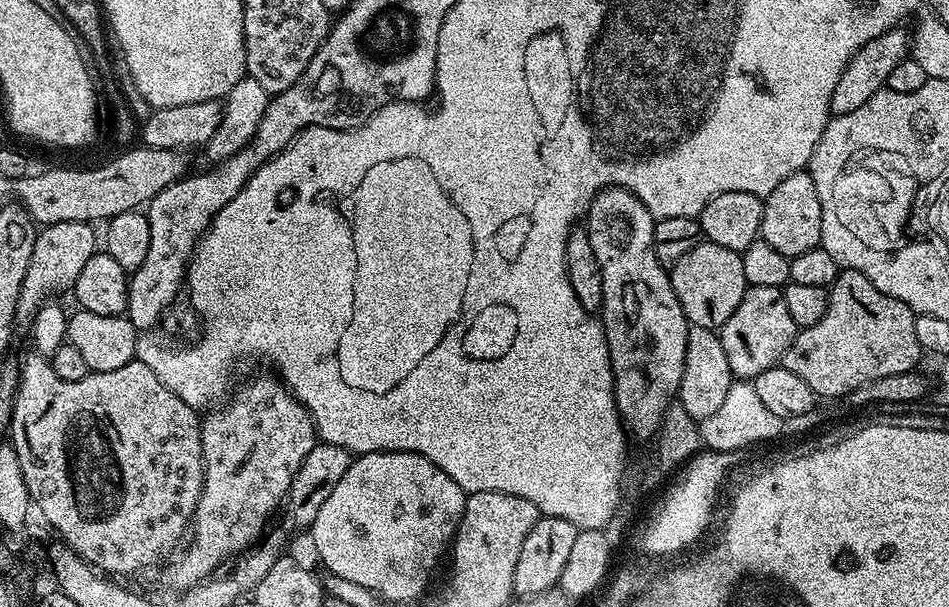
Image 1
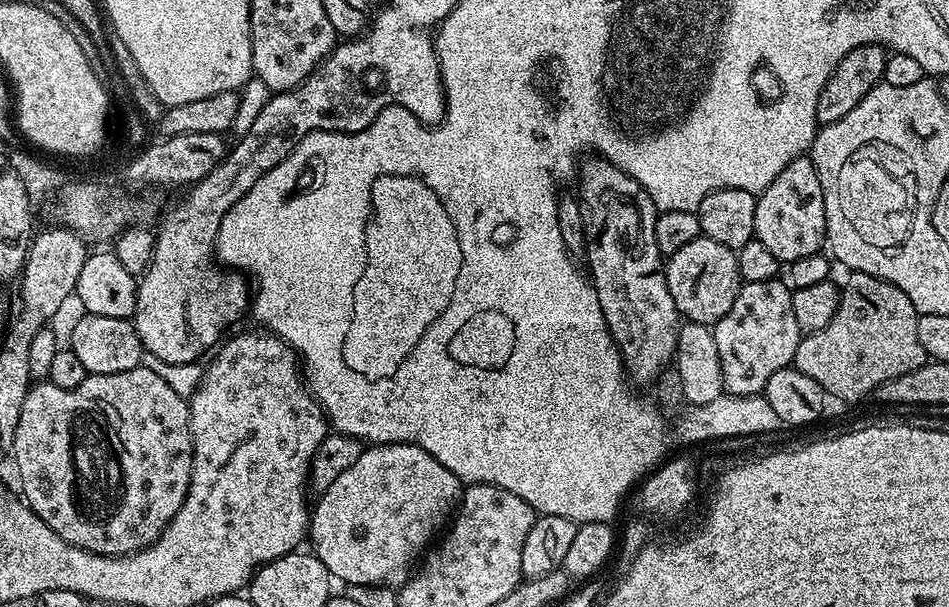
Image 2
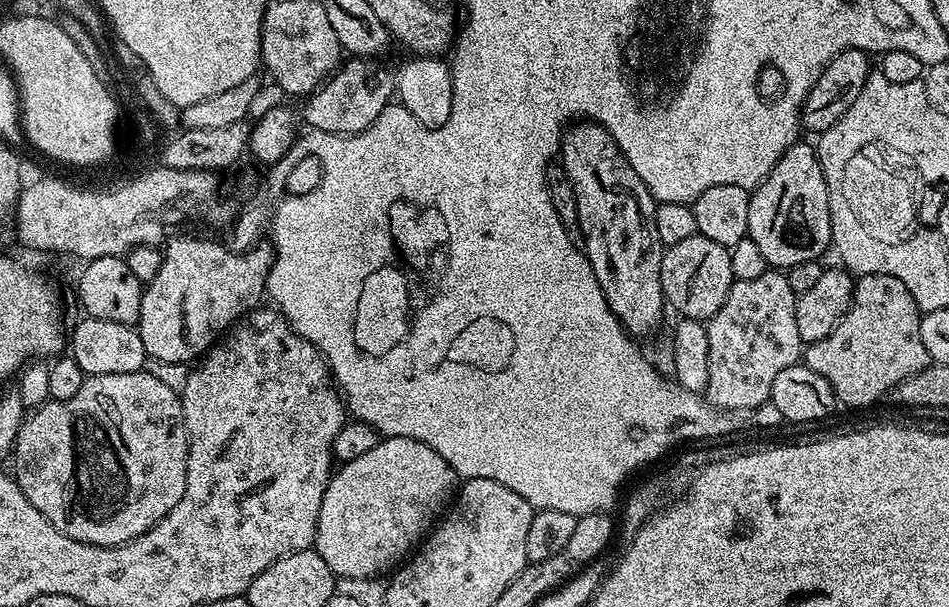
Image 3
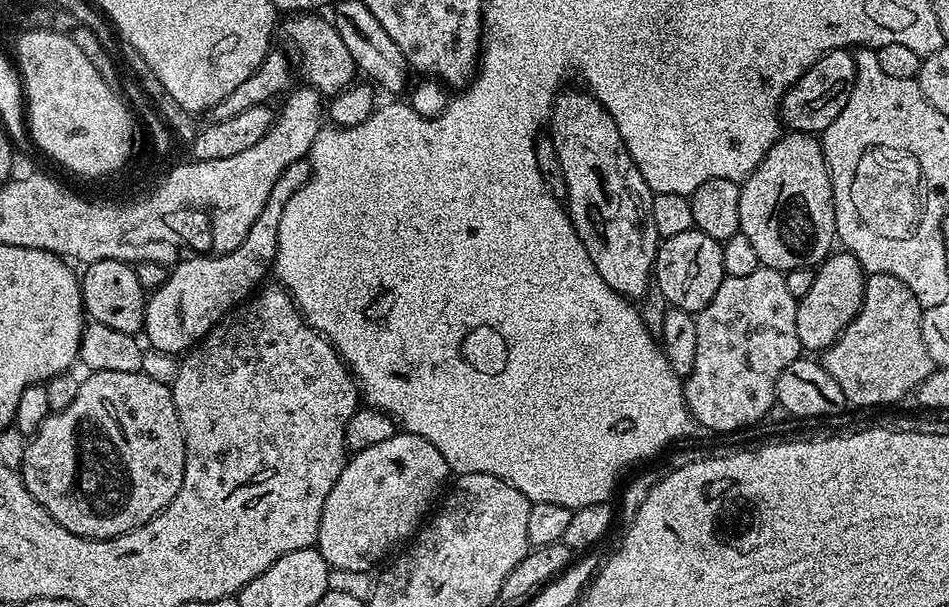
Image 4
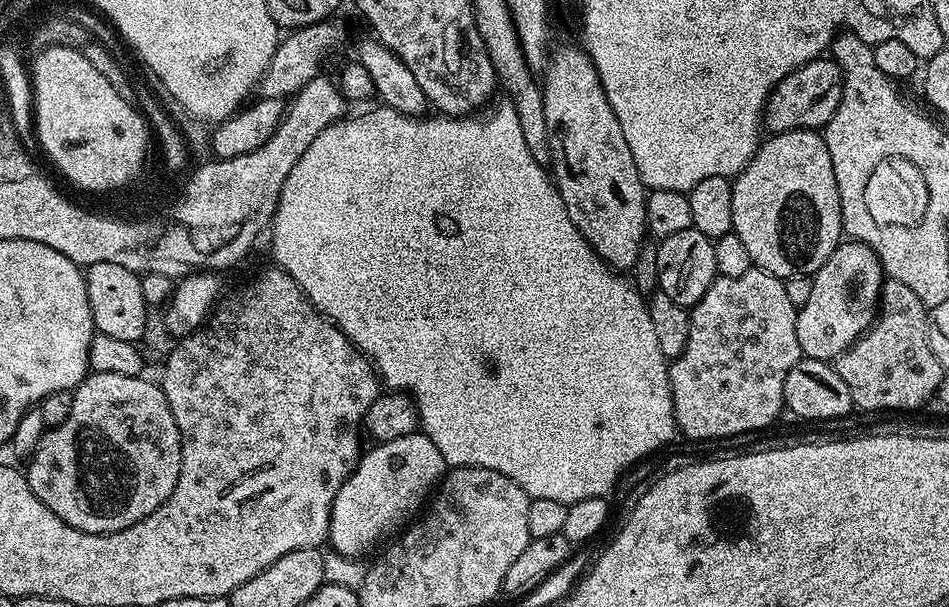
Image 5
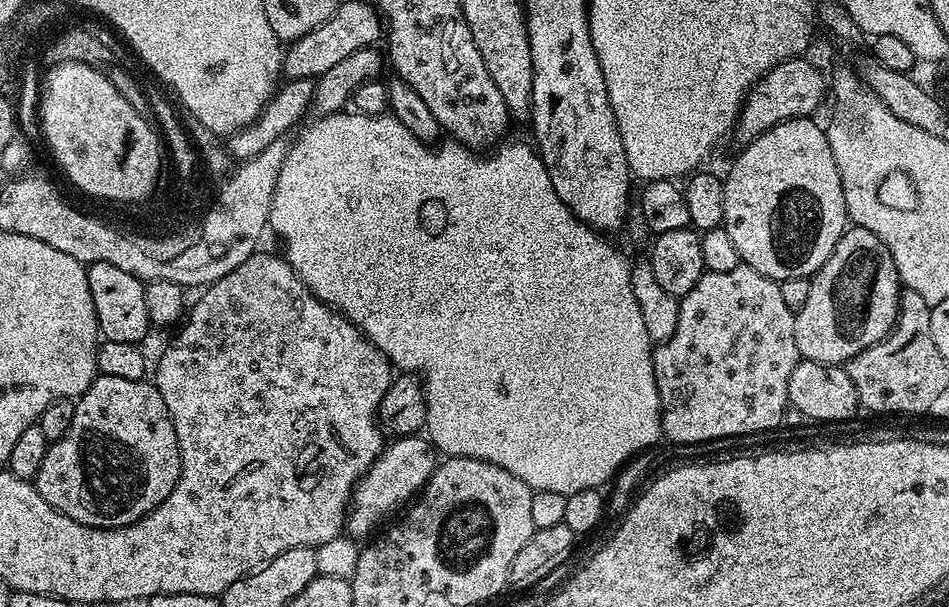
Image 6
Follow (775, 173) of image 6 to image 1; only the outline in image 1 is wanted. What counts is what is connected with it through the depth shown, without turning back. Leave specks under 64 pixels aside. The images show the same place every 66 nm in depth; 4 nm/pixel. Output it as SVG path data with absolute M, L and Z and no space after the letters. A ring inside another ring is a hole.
M801 170L790 174L768 196L763 197L764 213L760 236L778 250L778 254L789 258L806 254L806 250L821 247L822 202L818 202L818 190L814 190L814 178Z

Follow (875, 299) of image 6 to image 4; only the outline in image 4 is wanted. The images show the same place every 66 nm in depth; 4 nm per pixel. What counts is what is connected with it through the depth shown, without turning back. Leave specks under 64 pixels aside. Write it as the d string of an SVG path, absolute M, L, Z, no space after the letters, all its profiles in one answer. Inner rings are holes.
M836 250L816 268L814 286L796 305L798 314L798 338L805 353L820 354L831 346L846 330L846 326L858 314L864 297L866 273L852 253Z

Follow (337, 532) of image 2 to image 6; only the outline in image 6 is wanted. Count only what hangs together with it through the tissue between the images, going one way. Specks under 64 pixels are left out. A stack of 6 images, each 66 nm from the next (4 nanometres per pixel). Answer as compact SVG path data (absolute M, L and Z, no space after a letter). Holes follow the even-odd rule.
M407 435L394 441L396 442L391 441L385 447L352 491L352 498L346 513L346 532L349 537L359 538L358 536L368 535L371 537L377 531L375 530L376 524L383 525L389 519L387 516L391 512L399 513L432 476L436 456L431 443L425 437Z

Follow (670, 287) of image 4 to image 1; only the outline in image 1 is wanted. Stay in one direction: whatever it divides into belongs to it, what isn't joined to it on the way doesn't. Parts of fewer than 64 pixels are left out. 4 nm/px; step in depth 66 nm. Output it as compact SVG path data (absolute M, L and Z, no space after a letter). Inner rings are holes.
M707 242L696 244L694 250L690 250L690 254L682 254L682 258L678 258L678 262L671 265L670 275L674 294L686 314L689 325L694 328L710 328L713 330L723 328L726 318L730 318L730 314L734 314L734 310L738 310L738 302L742 302L746 290L750 287L746 282L746 273L742 271L740 253L734 250L726 250L726 246Z

